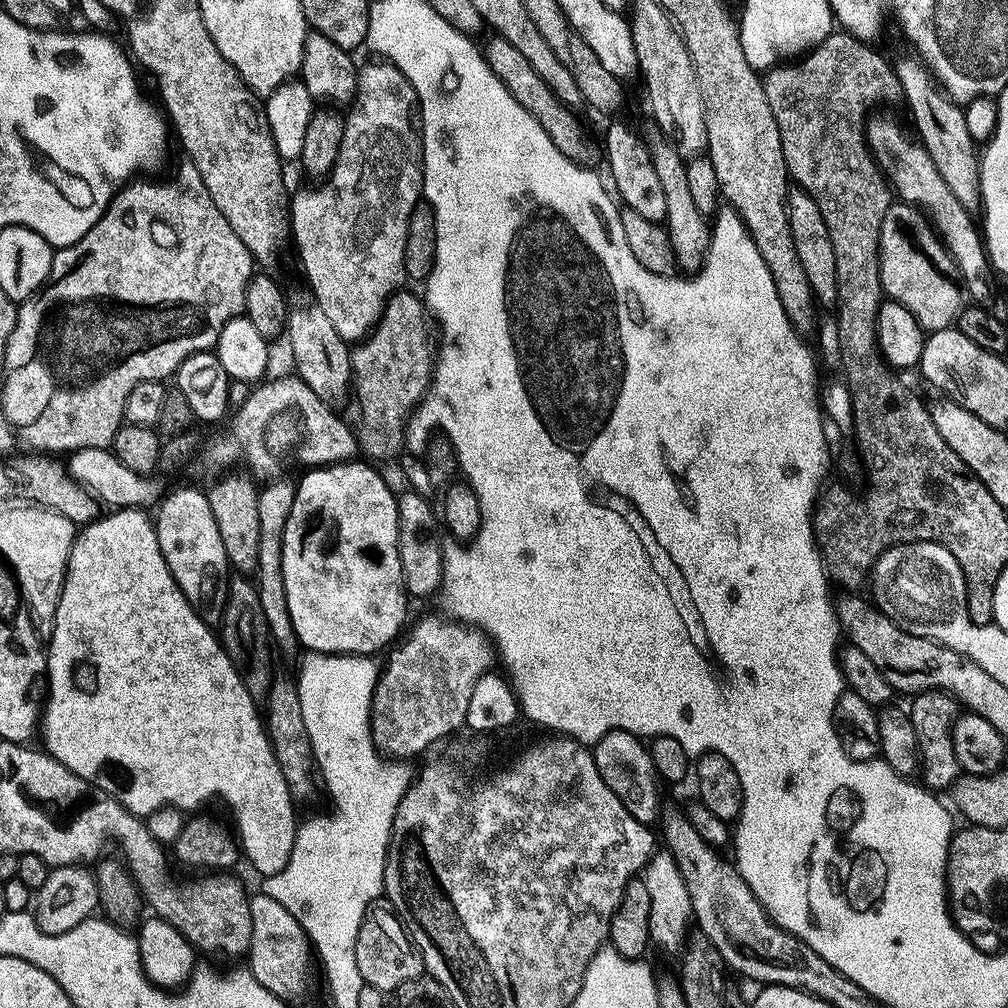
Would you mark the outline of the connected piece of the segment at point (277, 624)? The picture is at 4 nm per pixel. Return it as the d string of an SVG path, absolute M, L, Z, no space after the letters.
M284 478L277 479L268 489L260 492L258 518L262 518L262 543L258 546L258 591L262 602L262 614L266 614L268 635L277 649L292 656L301 651L300 639L294 630L294 622L290 618L290 602L286 602L286 582L282 574L282 558L284 557L284 535L286 522L290 522L290 514L294 510L297 485L287 484Z

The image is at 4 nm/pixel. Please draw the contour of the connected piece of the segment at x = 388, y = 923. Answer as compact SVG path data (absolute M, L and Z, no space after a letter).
M380 907L370 908L363 920L362 930L359 931L356 943L355 958L359 973L362 974L367 987L382 990L385 994L392 994L406 981L421 979L427 968L424 956L413 946L403 921L389 907Z

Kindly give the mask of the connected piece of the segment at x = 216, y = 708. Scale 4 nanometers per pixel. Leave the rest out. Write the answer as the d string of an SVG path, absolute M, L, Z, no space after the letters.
M116 510L111 514L87 525L77 535L76 545L68 563L68 577L64 583L64 603L62 605L62 627L51 637L52 649L47 649L48 657L48 695L46 707L42 713L42 740L47 755L57 760L66 770L78 774L94 787L101 788L113 796L126 811L141 818L152 817L156 812L176 809L185 814L196 814L199 808L207 806L211 800L220 800L232 811L236 819L236 828L240 831L238 844L243 855L261 872L264 878L282 874L292 857L296 845L298 805L291 798L290 786L287 785L282 766L279 765L275 750L269 740L268 729L258 709L258 702L250 694L246 682L240 677L240 671L234 666L221 637L211 632L203 616L196 613L182 594L158 542L156 525L153 517L144 510Z

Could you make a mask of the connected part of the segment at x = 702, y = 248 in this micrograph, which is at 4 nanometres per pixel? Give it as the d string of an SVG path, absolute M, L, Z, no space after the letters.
M656 134L656 137L650 140L650 147L652 161L654 161L658 170L658 178L662 178L662 186L666 189L666 210L668 211L666 231L672 239L677 265L683 271L684 268L688 271L685 273L695 274L704 267L704 257L708 254L713 229L708 228L709 221L694 204L693 195L690 194L690 185L687 181L685 161L680 153L672 147L671 140L663 135Z

